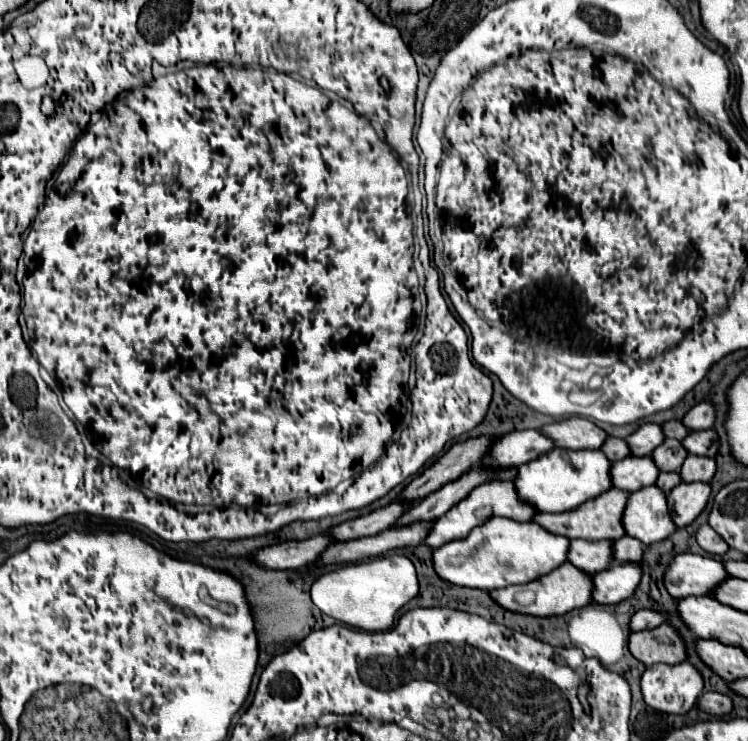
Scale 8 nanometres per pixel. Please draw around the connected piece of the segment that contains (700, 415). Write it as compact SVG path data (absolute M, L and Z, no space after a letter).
M697 403L695 407L691 407L685 417L681 419L681 423L695 431L695 429L711 429L713 427L713 421L715 421L715 409L711 403Z

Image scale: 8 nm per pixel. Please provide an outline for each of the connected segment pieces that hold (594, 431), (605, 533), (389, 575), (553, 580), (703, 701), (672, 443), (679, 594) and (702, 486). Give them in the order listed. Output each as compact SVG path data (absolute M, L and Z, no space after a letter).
M569 417L539 429L553 441L555 447L563 449L599 449L607 437L603 429L583 417Z
M609 489L595 499L585 501L577 509L565 511L565 513L535 513L531 517L533 523L541 525L543 529L549 529L549 533L557 533L569 539L585 539L585 541L601 541L601 539L617 539L625 537L625 529L621 525L621 515L625 509L629 493L619 491L619 489Z
M383 555L323 573L311 587L311 599L325 615L363 631L385 631L397 611L419 593L417 573L405 555Z
M563 563L561 567L553 569L551 573L525 583L525 585L509 585L503 589L493 589L489 591L489 595L493 597L493 601L497 601L497 605L501 605L507 611L513 613L523 613L523 615L533 615L533 617L553 617L553 615L565 615L573 609L585 607L591 603L591 577L583 571L579 571L577 567Z
M701 693L699 699L697 699L697 707L709 715L715 715L715 717L723 717L723 715L729 715L731 713L731 699L727 695L721 695L721 693Z
M665 439L655 451L653 451L653 461L657 461L657 469L661 471L677 471L681 463L687 457L687 451L677 439Z
M693 553L675 555L665 569L665 589L675 599L709 595L723 579L727 573L721 561Z
M681 483L667 493L677 529L693 523L693 519L705 509L709 495L711 495L709 483Z

